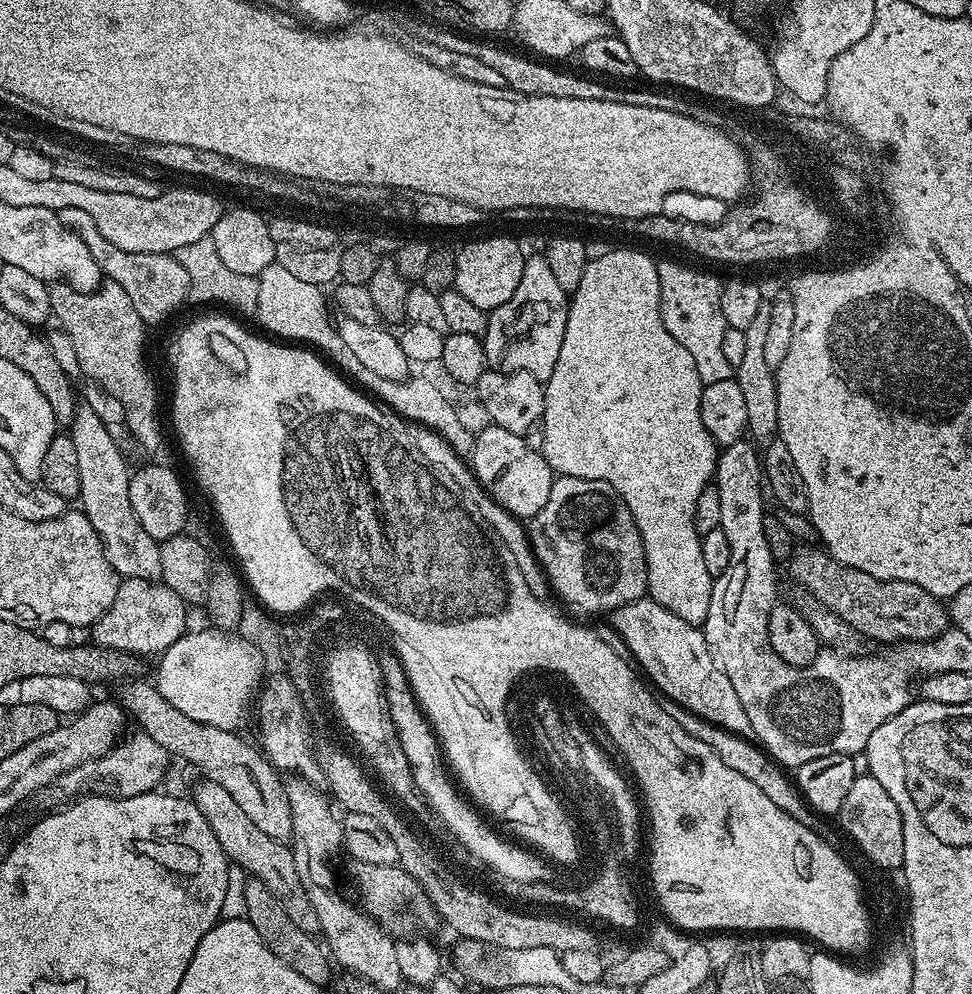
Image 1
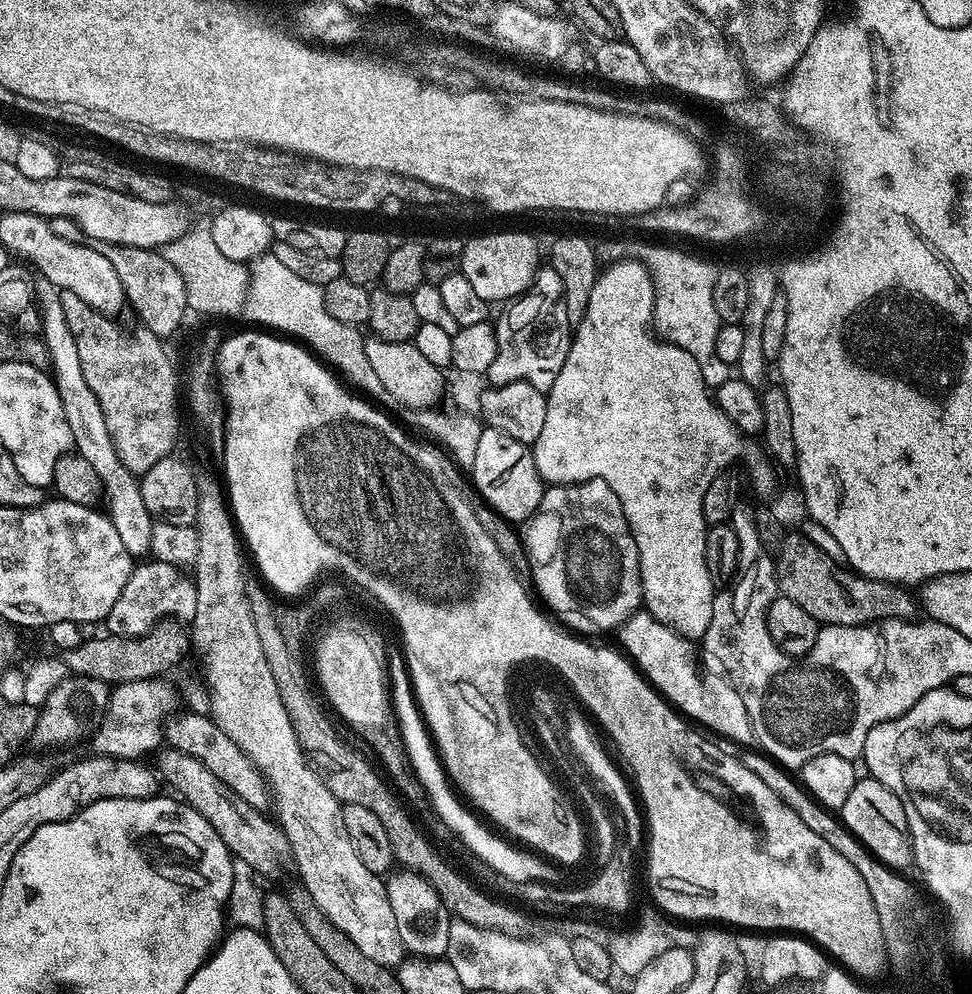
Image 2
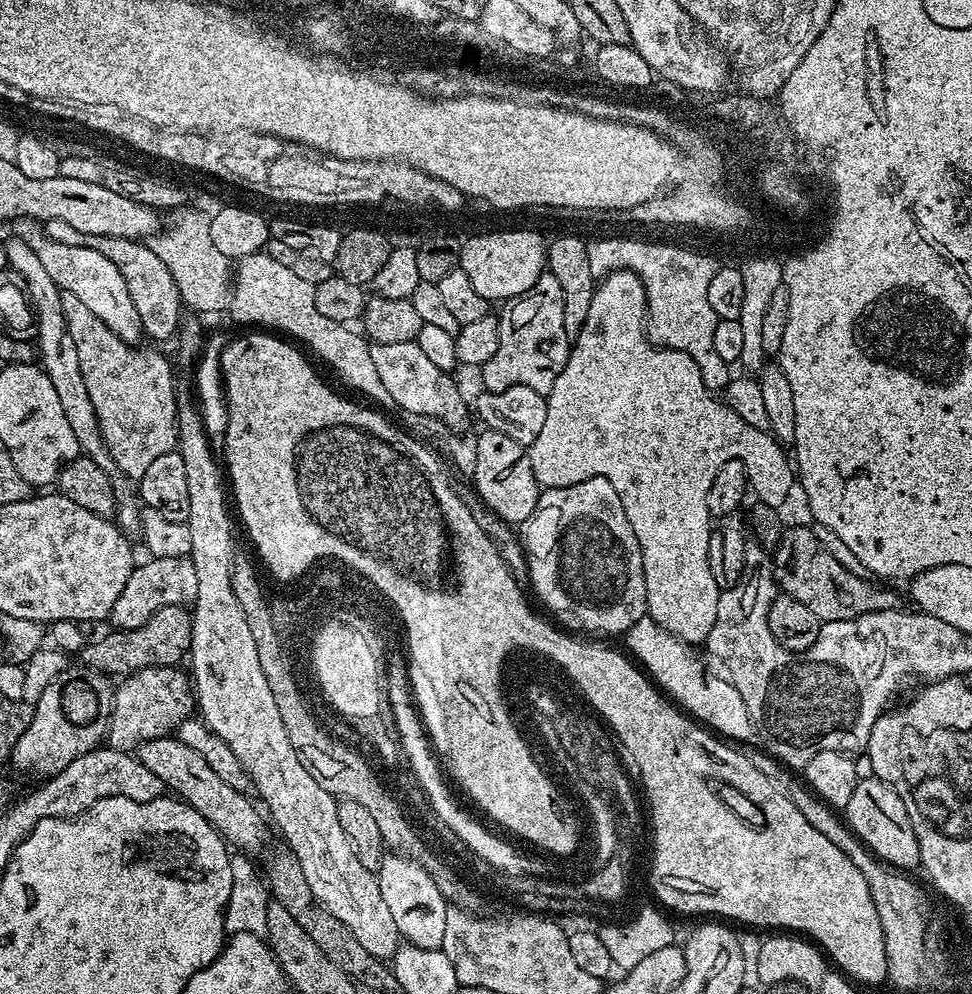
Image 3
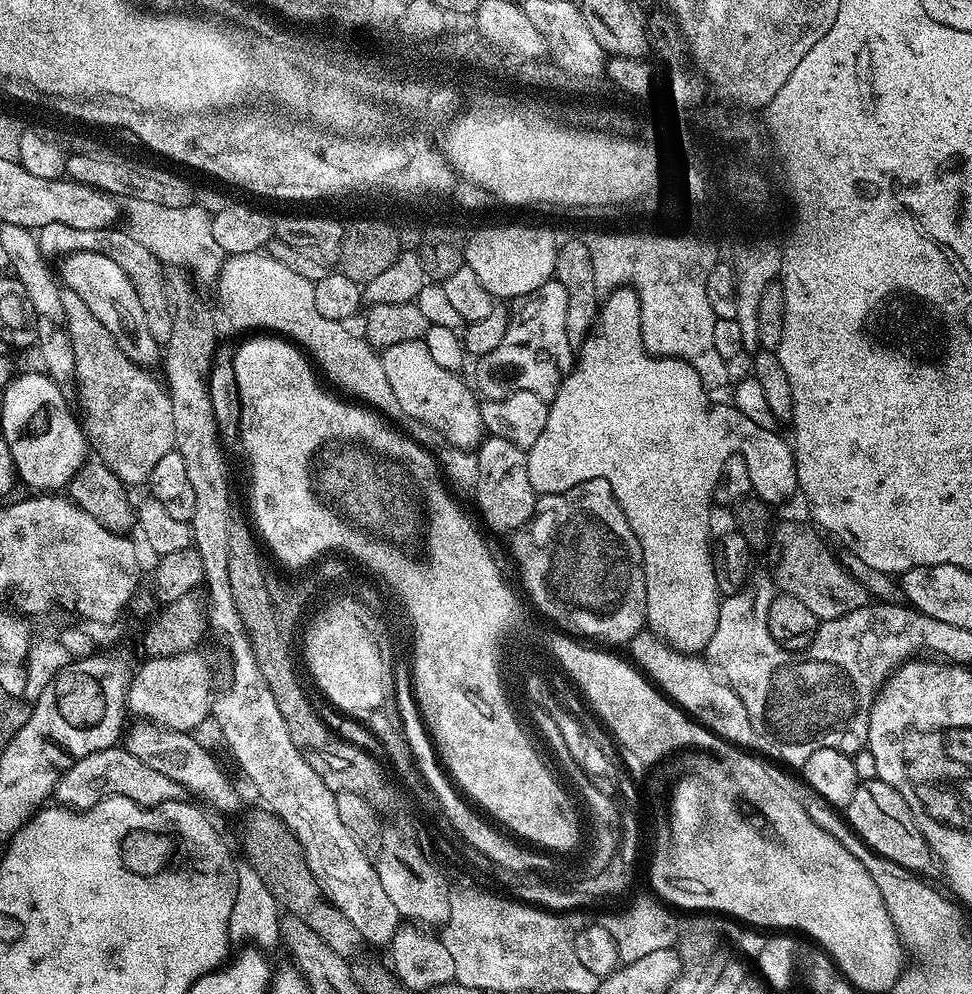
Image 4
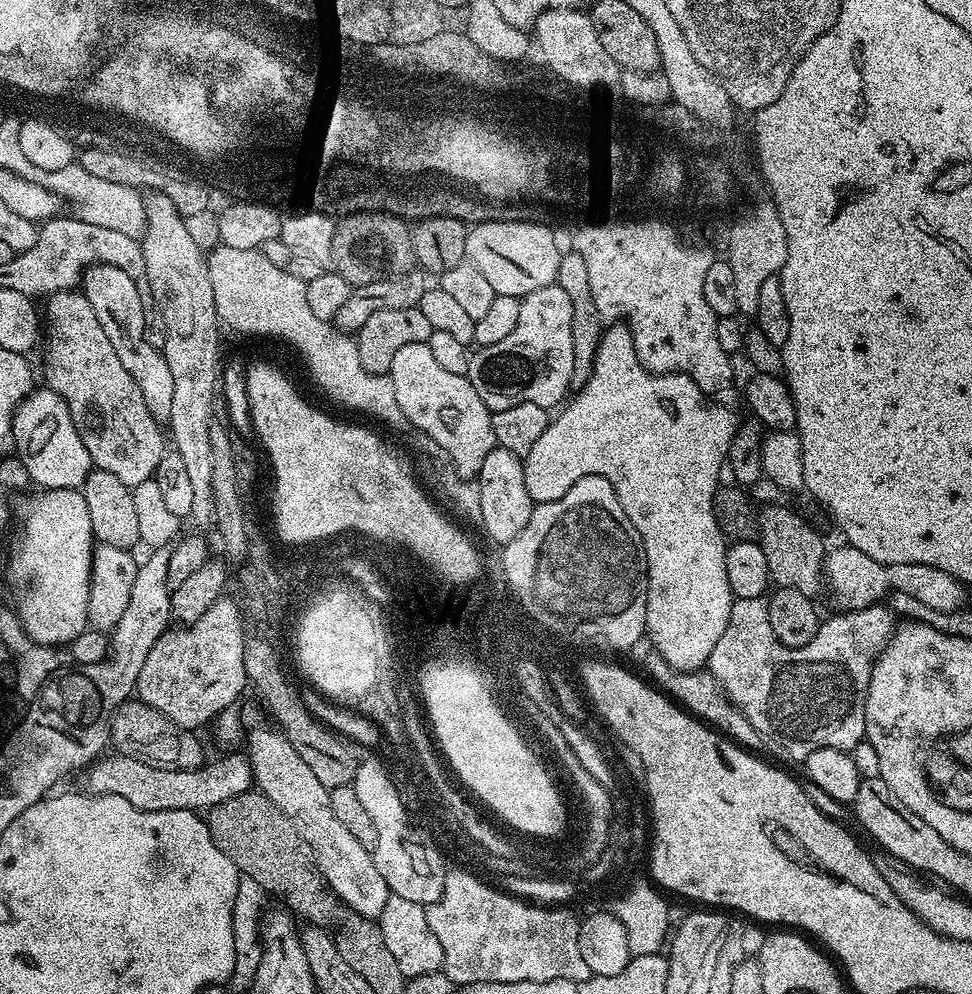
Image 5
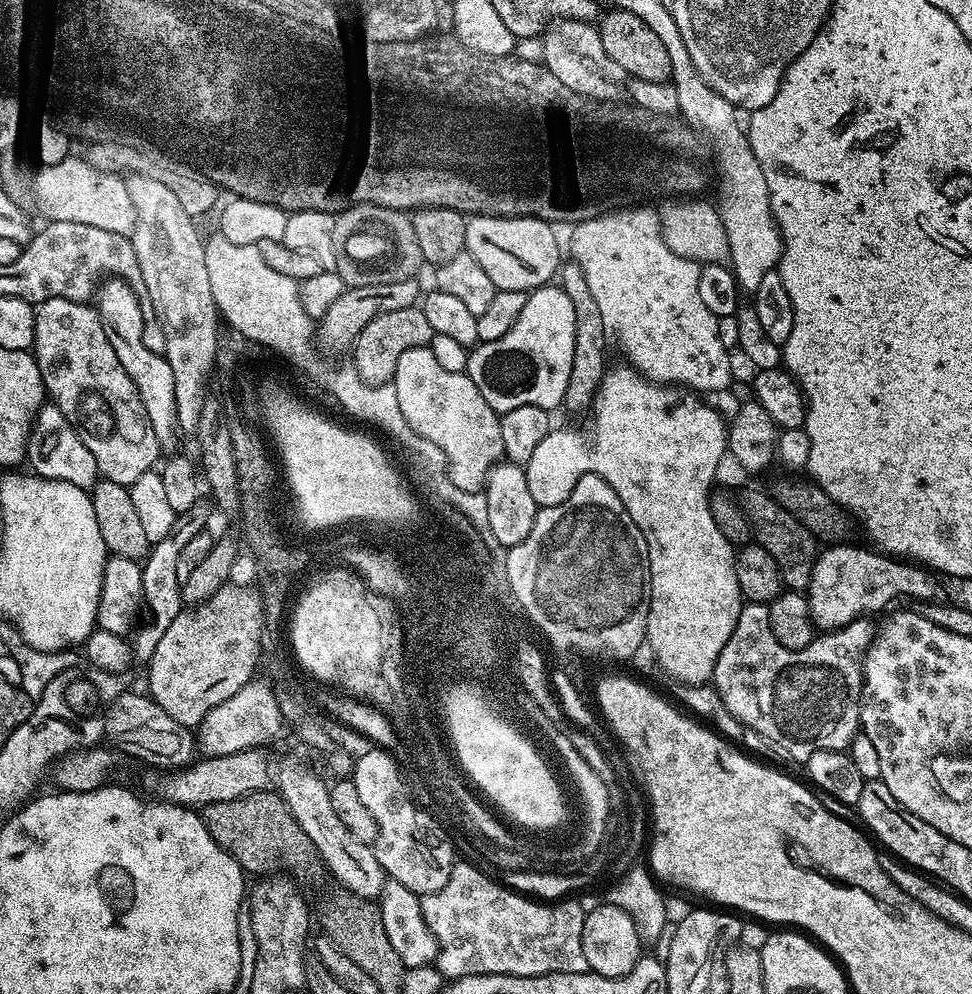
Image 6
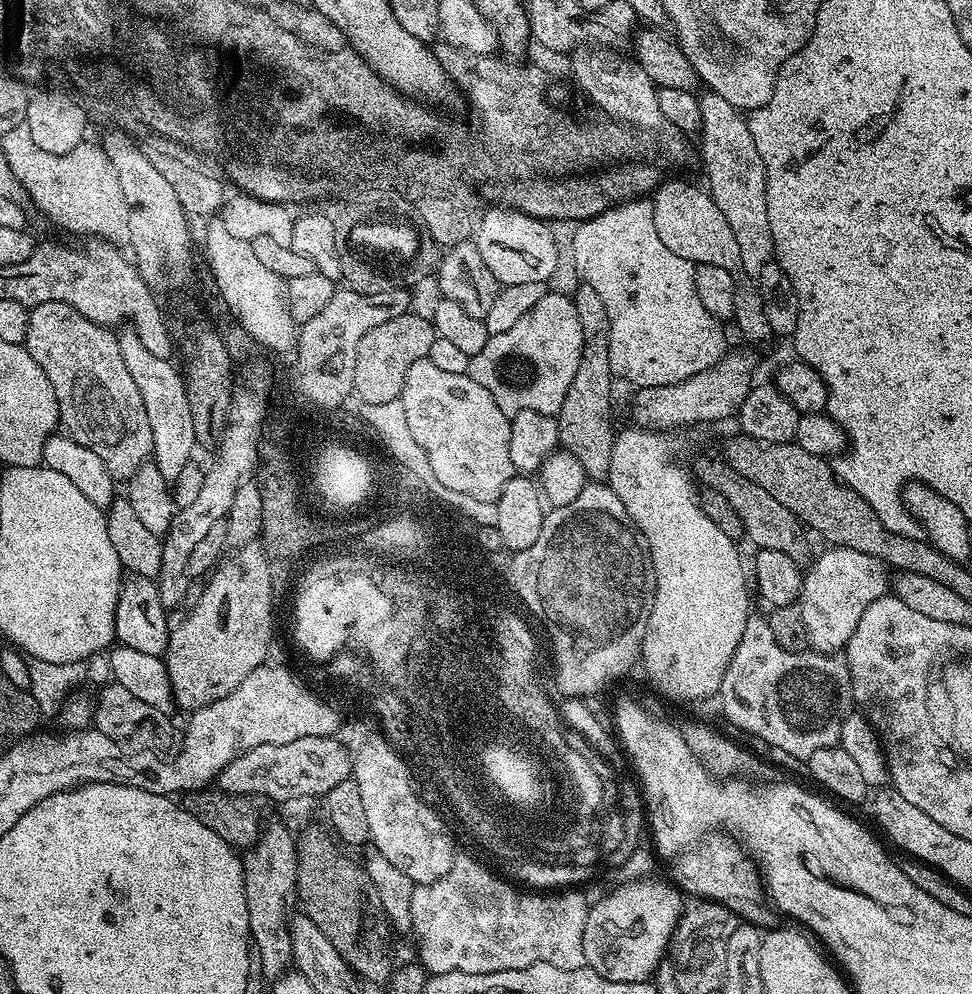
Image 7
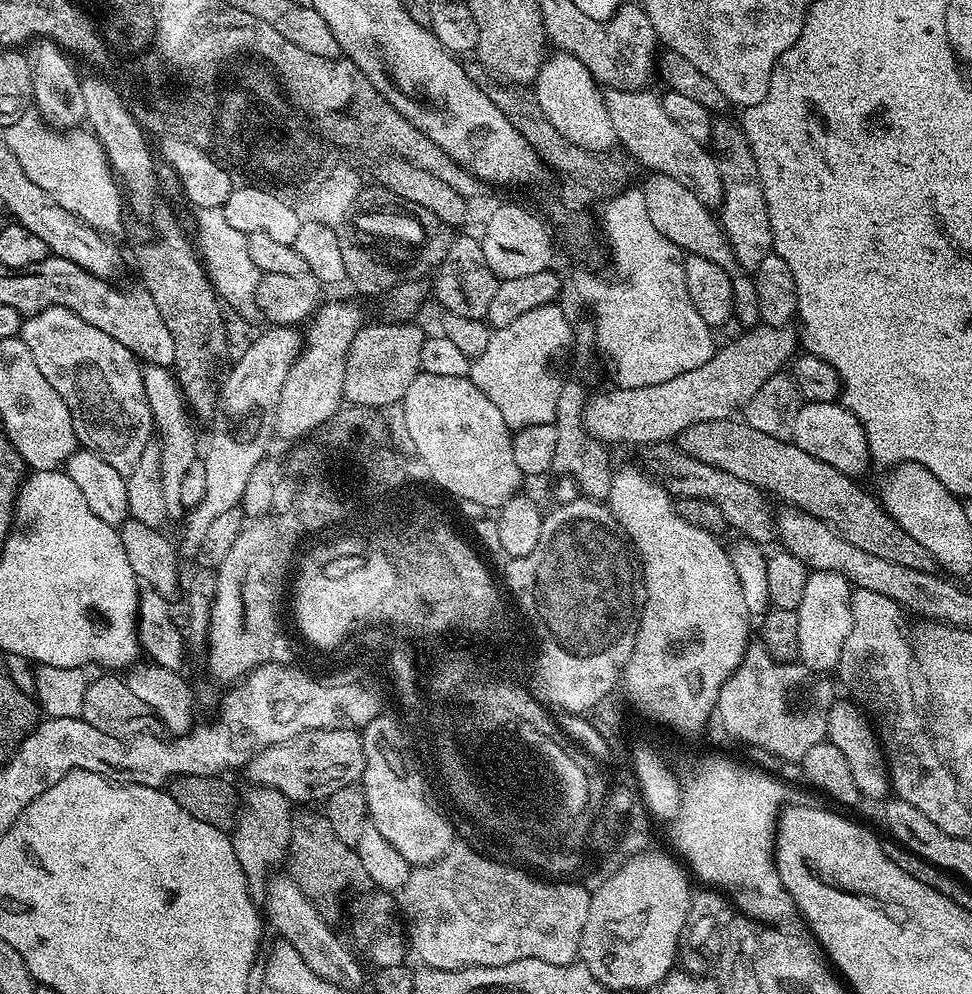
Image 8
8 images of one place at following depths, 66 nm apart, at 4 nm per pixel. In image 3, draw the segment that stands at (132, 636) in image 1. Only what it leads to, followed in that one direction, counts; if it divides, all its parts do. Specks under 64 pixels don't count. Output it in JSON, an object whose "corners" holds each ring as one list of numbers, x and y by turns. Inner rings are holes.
{"corners":[[183,556,182,558,156,558,153,557,146,561,148,563,140,566,137,565,127,580,126,586,119,595,118,600,112,607,109,621,112,626,119,631,132,631,143,626,149,618,157,612,158,609,166,608,170,605,186,606,193,603,198,592,198,574,196,566,191,557]]}

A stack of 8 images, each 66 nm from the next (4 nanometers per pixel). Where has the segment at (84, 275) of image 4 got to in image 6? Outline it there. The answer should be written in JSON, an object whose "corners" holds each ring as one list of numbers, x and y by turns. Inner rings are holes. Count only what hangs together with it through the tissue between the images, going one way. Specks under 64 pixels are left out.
{"corners":[[110,278,99,287,99,300,98,311,102,330,106,330,106,338,110,338,110,346,114,346,114,354,118,354,118,362,122,362,122,370,130,374,130,382,134,382,138,390,138,398,142,398,142,406,146,406,146,414,150,418,154,438,158,438,160,443,160,451,164,454,175,453,176,443,182,438,182,431,176,421,174,373,170,370,170,362,166,362,164,356,154,354,154,350,146,347,140,296,130,290,124,280]]}

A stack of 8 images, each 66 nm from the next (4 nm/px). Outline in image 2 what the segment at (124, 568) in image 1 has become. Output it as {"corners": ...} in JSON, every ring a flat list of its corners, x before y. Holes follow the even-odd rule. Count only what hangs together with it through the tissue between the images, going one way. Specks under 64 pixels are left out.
{"corners":[[37,279,36,297,42,318,40,332,48,351,50,374,54,379,58,398,62,402,66,422,70,422,70,434,75,451,82,458,86,458,86,462,90,462,90,470,94,470,100,483,102,504,104,500,103,507,106,509,108,520,114,526,114,530,118,530,118,538,122,538,122,546,129,555,133,558,144,558,149,555,152,546,154,518,146,510,146,504,142,502,137,473,126,470,122,458,118,458,118,450,110,438,102,406,98,398,94,398,94,390,90,390,86,377,82,374,82,362,78,362,78,346,74,343,74,334,70,334,70,326,66,326,60,294,61,289,53,286,49,280]]}

